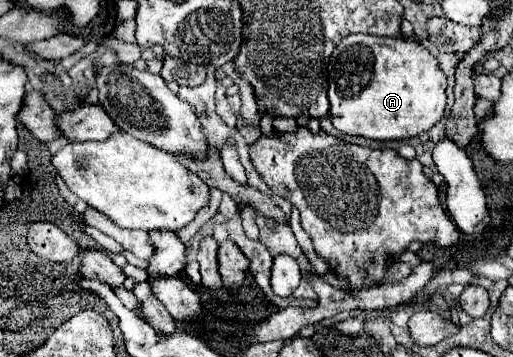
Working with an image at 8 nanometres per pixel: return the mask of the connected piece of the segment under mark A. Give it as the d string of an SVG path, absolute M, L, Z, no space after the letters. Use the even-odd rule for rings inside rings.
M351 34L335 46L331 62L327 66L327 76L331 102L329 116L337 132L349 136L363 136L369 140L407 140L421 136L443 118L447 80L437 64L437 58L417 40Z

